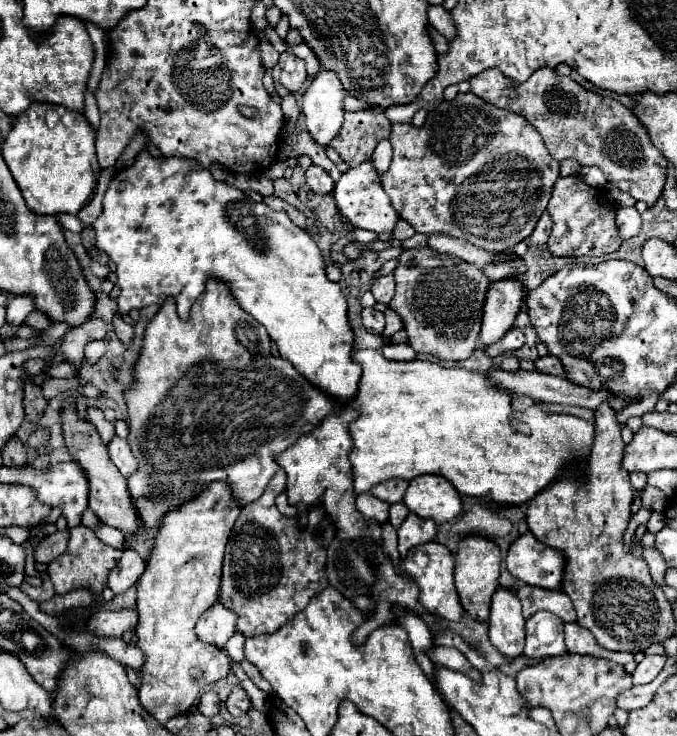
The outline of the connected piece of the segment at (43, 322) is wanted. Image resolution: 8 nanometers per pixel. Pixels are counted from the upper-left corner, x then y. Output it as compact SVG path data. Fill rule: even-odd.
M32 311L32 313L26 317L26 325L32 327L32 329L36 329L36 331L44 331L44 329L48 329L52 323L50 323L50 319L48 319L42 311Z

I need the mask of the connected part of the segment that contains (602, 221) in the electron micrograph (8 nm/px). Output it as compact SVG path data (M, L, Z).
M578 175L558 179L548 203L548 213L554 221L548 249L556 257L600 257L616 251L624 241L614 221L614 205Z

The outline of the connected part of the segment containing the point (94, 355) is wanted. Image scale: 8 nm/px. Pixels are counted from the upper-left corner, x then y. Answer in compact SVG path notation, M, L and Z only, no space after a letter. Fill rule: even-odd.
M104 340L90 342L84 349L86 360L90 364L97 363L106 352L106 344Z

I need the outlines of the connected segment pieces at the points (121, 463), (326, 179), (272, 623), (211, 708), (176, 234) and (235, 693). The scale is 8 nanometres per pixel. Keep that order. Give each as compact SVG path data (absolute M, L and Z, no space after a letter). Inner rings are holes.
M114 437L114 439L108 443L108 453L110 453L114 465L120 469L120 473L122 473L124 477L136 473L136 469L138 469L136 457L132 455L132 449L130 449L130 445L128 445L124 439Z
M310 165L310 167L306 169L306 183L308 183L308 187L310 187L314 193L318 193L318 195L326 195L326 193L330 193L332 187L334 187L332 177L330 177L322 167L316 167L316 165Z
M282 468L279 469L268 483L264 495L260 499L256 499L254 503L248 503L242 507L242 513L240 513L240 517L230 533L228 545L226 545L218 601L238 615L236 631L240 631L244 637L274 633L278 627L288 623L298 611L302 611L316 593L320 593L328 587L326 571L324 571L326 549L320 545L322 537L316 535L316 527L322 521L324 513L322 513L322 509L312 509L310 523L302 531L296 527L296 519L286 521L275 505L276 496L285 491L286 479L285 471Z
M208 691L198 701L198 711L206 717L214 717L220 713L220 697L216 691Z
M140 155L130 169L120 171L110 181L104 195L104 211L94 223L96 247L116 263L122 289L118 297L120 313L126 315L132 309L162 303L164 297L158 297L158 293L166 293L178 301L178 317L188 319L192 303L204 291L206 279L222 279L236 303L266 327L282 359L290 361L306 381L342 403L342 407L354 401L362 367L352 361L354 333L348 323L348 301L340 285L328 281L326 263L314 239L296 227L286 211L274 211L264 203L248 199L240 189L216 181L198 163L176 157L162 157L158 161L146 157L150 155Z
M234 687L232 693L228 695L228 701L226 701L228 713L230 713L232 717L240 719L240 717L244 717L244 715L248 713L250 707L252 707L252 703L250 703L248 693L246 693L242 687Z

